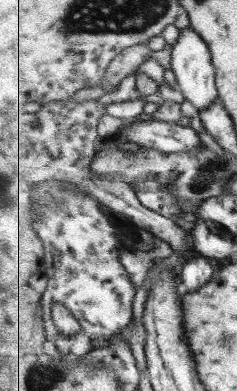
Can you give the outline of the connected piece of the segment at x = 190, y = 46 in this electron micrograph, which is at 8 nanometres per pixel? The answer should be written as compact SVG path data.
M190 26L180 31L179 38L172 46L171 70L180 86L180 92L197 111L207 108L212 102L215 102L216 98L219 98L217 77L210 47L208 43L204 42L202 35L199 35Z

